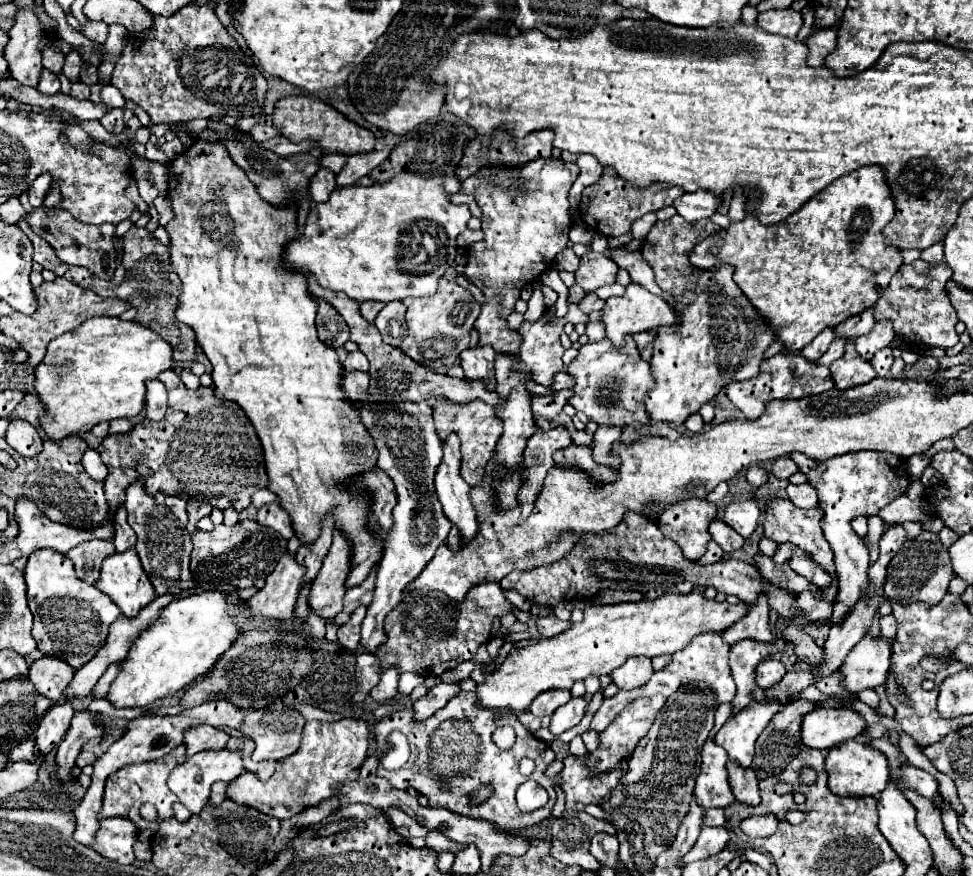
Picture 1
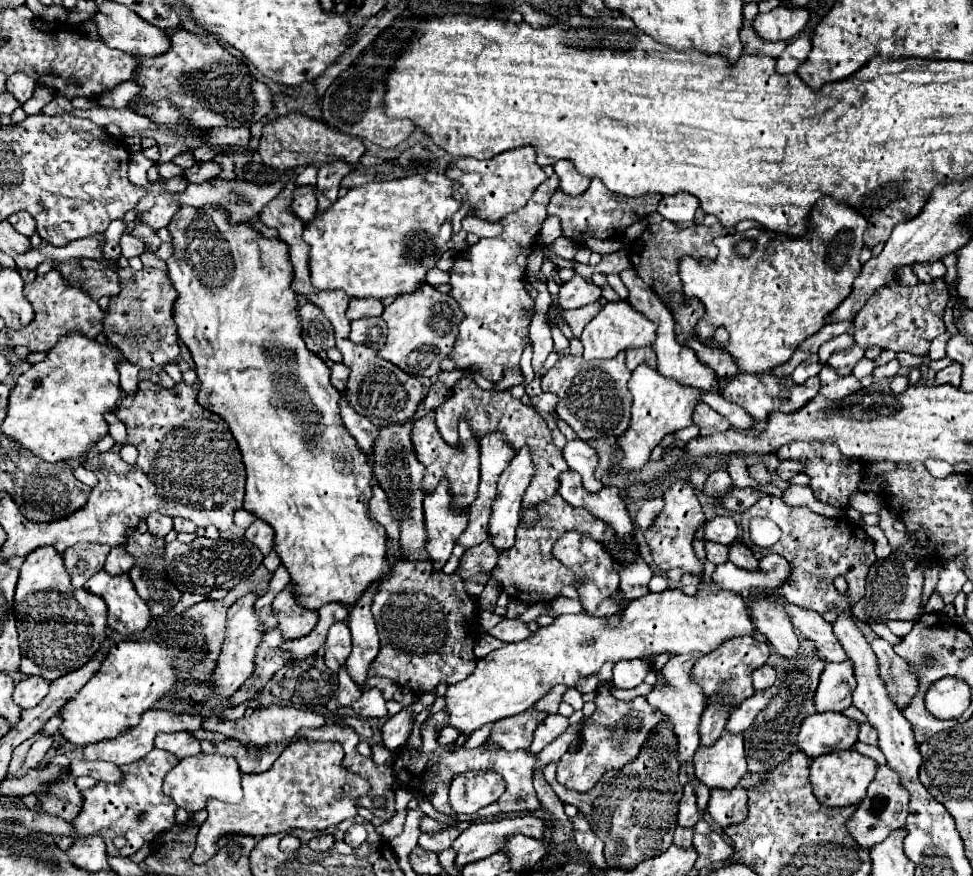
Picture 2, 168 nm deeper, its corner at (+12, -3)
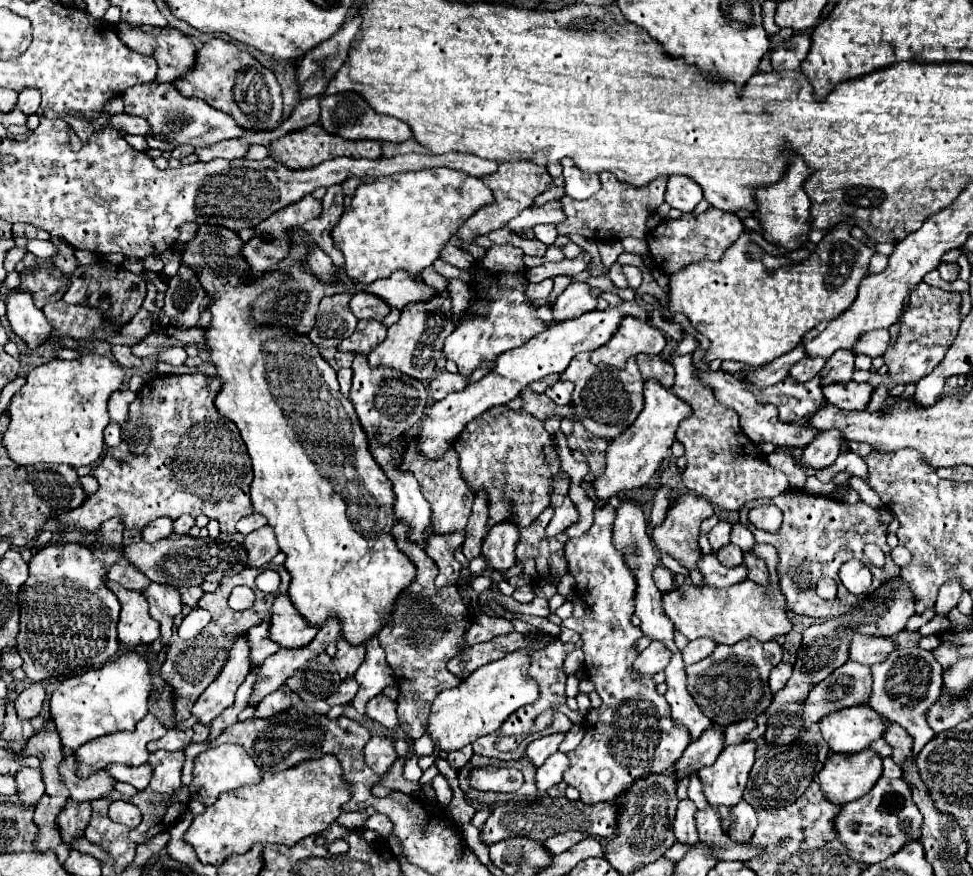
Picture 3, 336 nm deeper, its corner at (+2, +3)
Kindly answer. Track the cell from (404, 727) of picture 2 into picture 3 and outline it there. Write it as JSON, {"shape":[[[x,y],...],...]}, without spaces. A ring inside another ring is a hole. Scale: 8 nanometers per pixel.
{"shape":[[[372,737],[364,747],[364,761],[376,775],[384,775],[396,761],[394,741],[384,737]]]}

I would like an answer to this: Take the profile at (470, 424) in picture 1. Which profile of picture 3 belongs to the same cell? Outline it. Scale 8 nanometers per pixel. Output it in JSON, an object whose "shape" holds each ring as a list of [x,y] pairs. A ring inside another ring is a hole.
{"shape":[[[412,443],[410,449],[406,451],[406,457],[400,465],[400,471],[410,471],[420,487],[422,493],[426,497],[426,501],[430,503],[432,509],[432,531],[438,535],[444,533],[454,533],[454,531],[462,531],[466,527],[466,521],[470,517],[470,509],[472,509],[472,501],[474,501],[474,493],[470,491],[470,487],[466,485],[466,481],[462,479],[462,473],[458,469],[458,453],[454,449],[446,451],[446,455],[442,459],[426,459],[416,451],[416,445]]]}

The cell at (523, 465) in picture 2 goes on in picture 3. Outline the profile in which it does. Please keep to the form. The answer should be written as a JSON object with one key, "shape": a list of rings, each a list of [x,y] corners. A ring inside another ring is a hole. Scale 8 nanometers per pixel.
{"shape":[[[512,523],[494,525],[488,531],[488,535],[482,543],[482,557],[488,561],[488,565],[494,571],[504,573],[514,567],[514,563],[516,563],[514,549],[516,549],[518,533],[520,533],[518,527]]]}

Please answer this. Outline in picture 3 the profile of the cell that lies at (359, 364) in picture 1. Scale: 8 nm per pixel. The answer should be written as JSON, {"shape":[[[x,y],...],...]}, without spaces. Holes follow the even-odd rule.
{"shape":[[[338,369],[338,383],[340,383],[342,395],[348,397],[350,385],[352,385],[352,369]]]}

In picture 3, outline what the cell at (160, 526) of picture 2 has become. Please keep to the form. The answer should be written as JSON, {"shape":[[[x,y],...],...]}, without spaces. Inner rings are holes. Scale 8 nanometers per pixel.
{"shape":[[[158,517],[146,529],[142,529],[142,539],[146,543],[154,543],[160,539],[166,539],[172,533],[172,521],[168,517]]]}

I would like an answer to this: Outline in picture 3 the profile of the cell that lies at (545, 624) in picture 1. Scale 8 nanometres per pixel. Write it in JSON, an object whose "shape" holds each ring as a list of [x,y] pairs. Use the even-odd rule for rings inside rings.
{"shape":[[[482,613],[474,619],[474,625],[470,625],[470,629],[466,629],[466,641],[462,641],[462,647],[468,649],[476,643],[490,641],[490,639],[494,639],[498,635],[506,635],[510,631],[514,631],[514,627],[508,619],[488,617],[486,613]]]}

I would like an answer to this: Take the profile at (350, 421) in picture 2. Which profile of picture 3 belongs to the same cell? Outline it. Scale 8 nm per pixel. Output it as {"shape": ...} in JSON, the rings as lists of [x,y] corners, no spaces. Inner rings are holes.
{"shape":[[[370,443],[370,451],[376,459],[376,463],[382,467],[386,477],[392,481],[394,493],[396,493],[396,517],[394,521],[402,521],[410,527],[410,539],[422,549],[426,547],[426,527],[430,525],[430,505],[424,499],[418,481],[412,473],[402,473],[398,467],[392,467],[392,451],[394,447],[384,445],[378,447],[378,443]]]}

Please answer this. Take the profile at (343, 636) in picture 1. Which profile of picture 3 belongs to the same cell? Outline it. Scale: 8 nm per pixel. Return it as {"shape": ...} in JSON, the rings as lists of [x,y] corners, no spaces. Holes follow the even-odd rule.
{"shape":[[[342,637],[338,639],[338,653],[334,657],[334,667],[336,667],[336,671],[338,671],[338,675],[340,675],[342,681],[354,677],[356,669],[364,661],[364,655],[366,655],[364,645],[356,645],[354,647],[354,645],[346,643]]]}

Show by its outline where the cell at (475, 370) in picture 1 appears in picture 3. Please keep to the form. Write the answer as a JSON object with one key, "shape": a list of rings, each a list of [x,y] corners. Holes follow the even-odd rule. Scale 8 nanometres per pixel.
{"shape":[[[504,405],[492,407],[474,421],[466,425],[460,437],[454,443],[454,449],[460,457],[460,471],[466,479],[468,487],[478,493],[486,491],[488,495],[488,527],[494,527],[502,521],[510,521],[518,527],[530,525],[548,505],[550,505],[550,491],[552,491],[552,477],[560,471],[560,461],[554,449],[552,437],[546,433],[544,423],[532,417],[526,411],[510,411]]]}

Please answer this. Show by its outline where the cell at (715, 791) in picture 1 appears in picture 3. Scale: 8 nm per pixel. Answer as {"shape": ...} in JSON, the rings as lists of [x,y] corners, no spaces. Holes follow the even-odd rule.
{"shape":[[[684,799],[678,803],[678,811],[676,811],[676,819],[672,823],[672,831],[676,835],[676,841],[682,845],[698,843],[694,813],[696,813],[696,805],[690,799]]]}

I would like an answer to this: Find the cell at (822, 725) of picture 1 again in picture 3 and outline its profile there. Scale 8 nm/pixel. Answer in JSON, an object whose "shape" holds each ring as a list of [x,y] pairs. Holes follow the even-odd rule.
{"shape":[[[856,705],[826,715],[820,721],[820,731],[832,753],[858,753],[880,739],[888,725],[868,705]]]}

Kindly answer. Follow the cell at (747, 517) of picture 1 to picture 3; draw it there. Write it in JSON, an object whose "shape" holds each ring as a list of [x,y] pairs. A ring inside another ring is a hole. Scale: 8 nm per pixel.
{"shape":[[[720,521],[720,523],[708,533],[712,553],[718,553],[718,549],[722,549],[726,543],[730,543],[730,529],[732,529],[730,525],[732,525],[732,523],[728,523],[728,521]]]}

